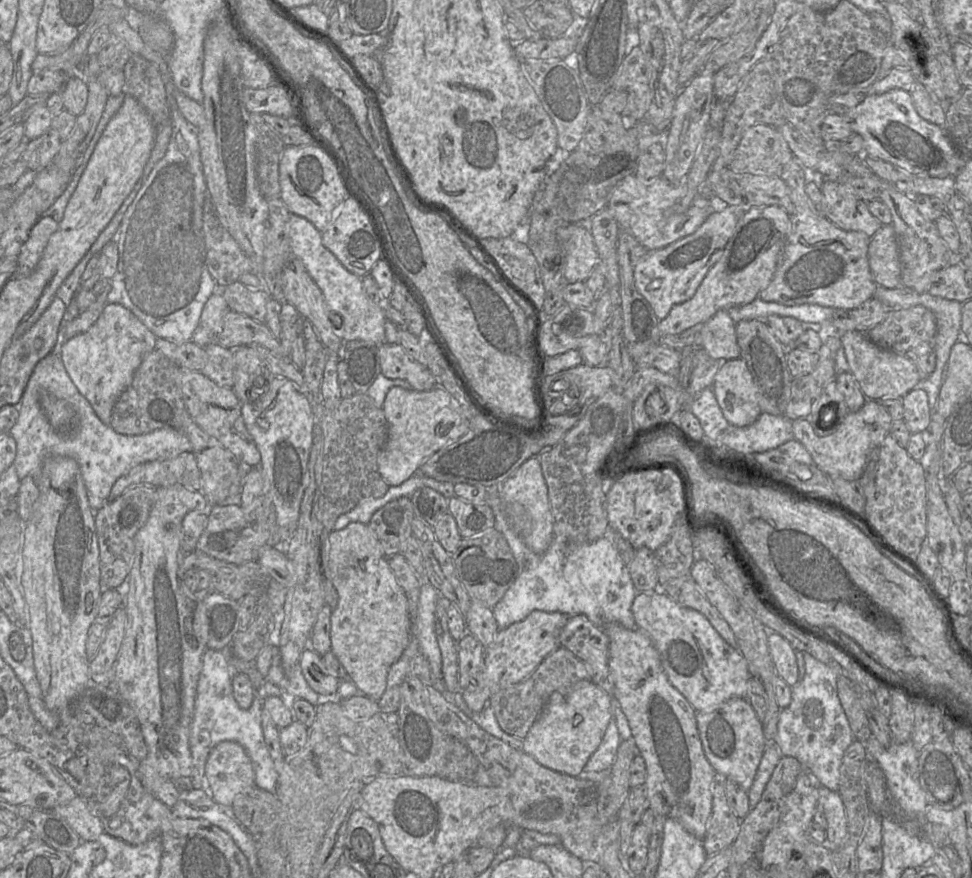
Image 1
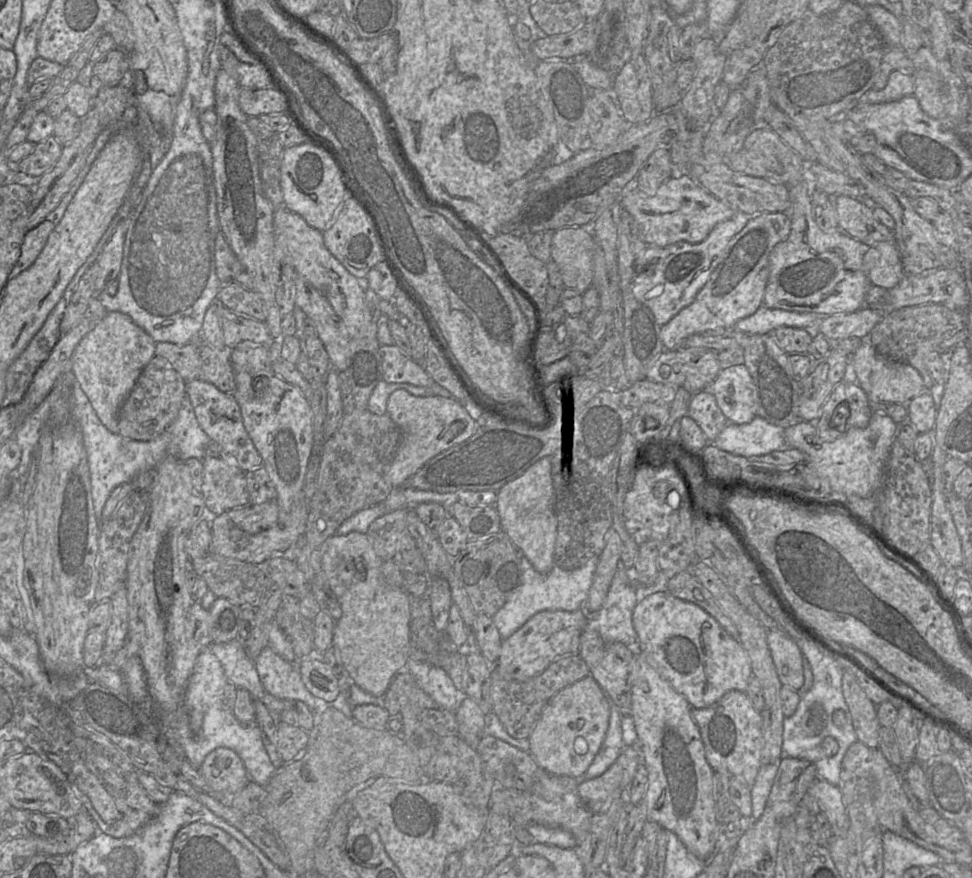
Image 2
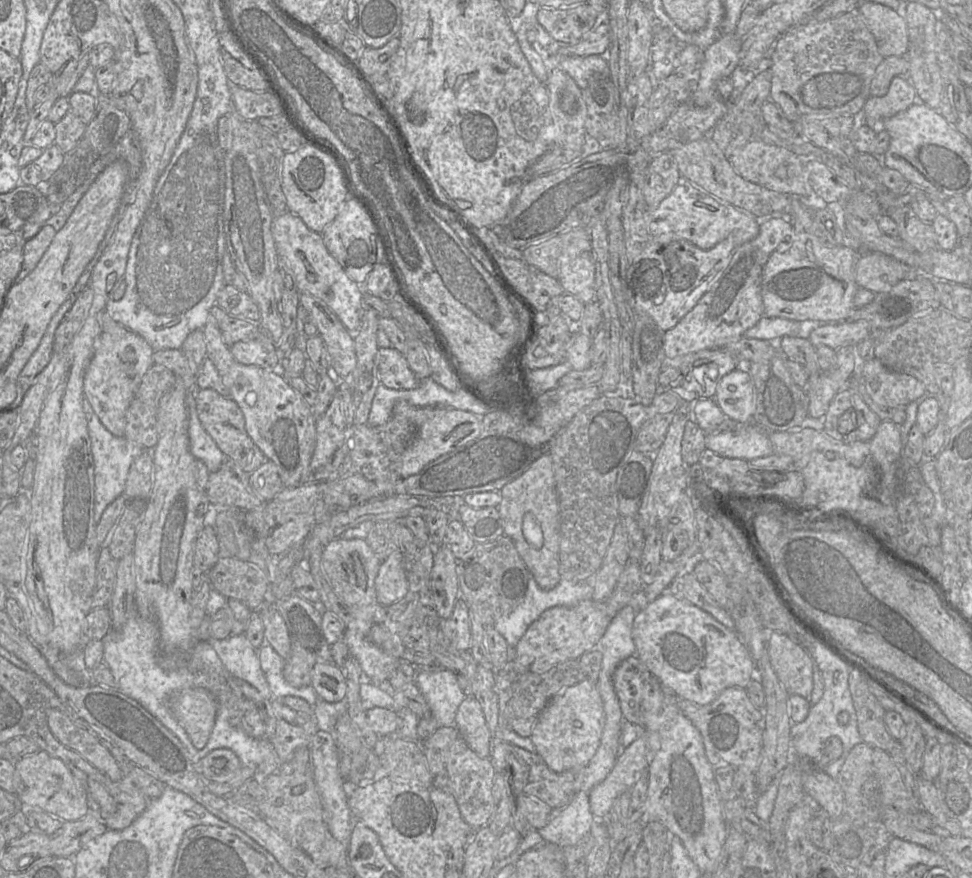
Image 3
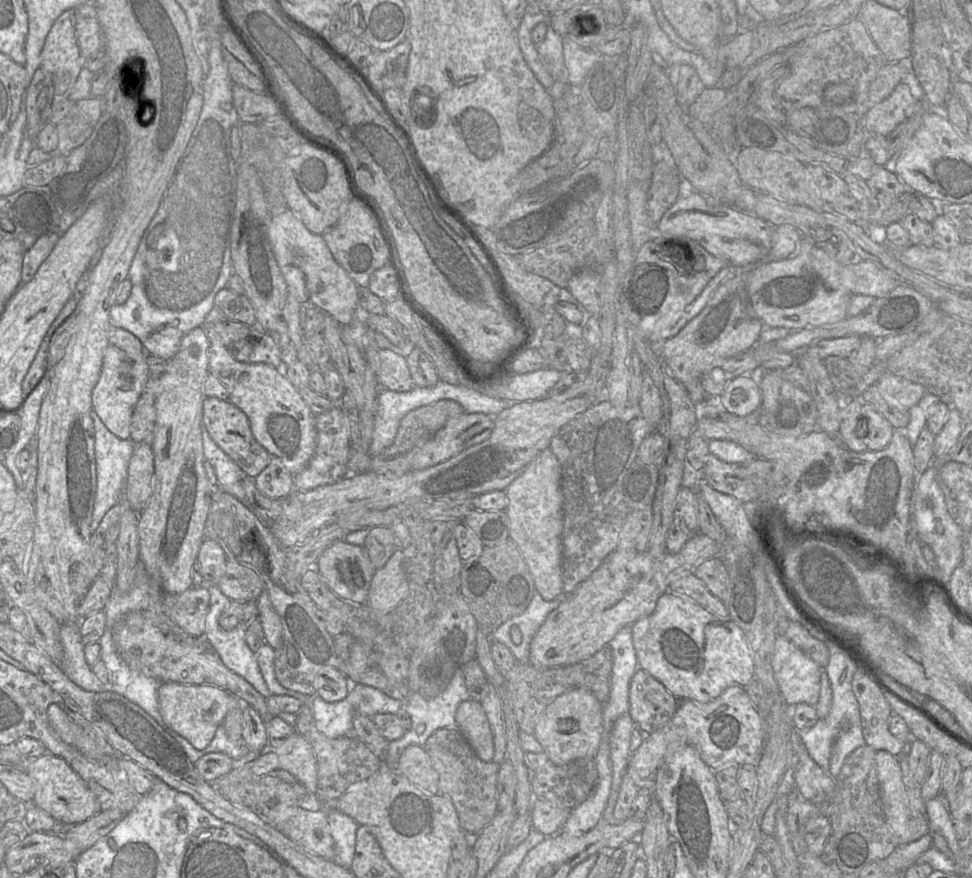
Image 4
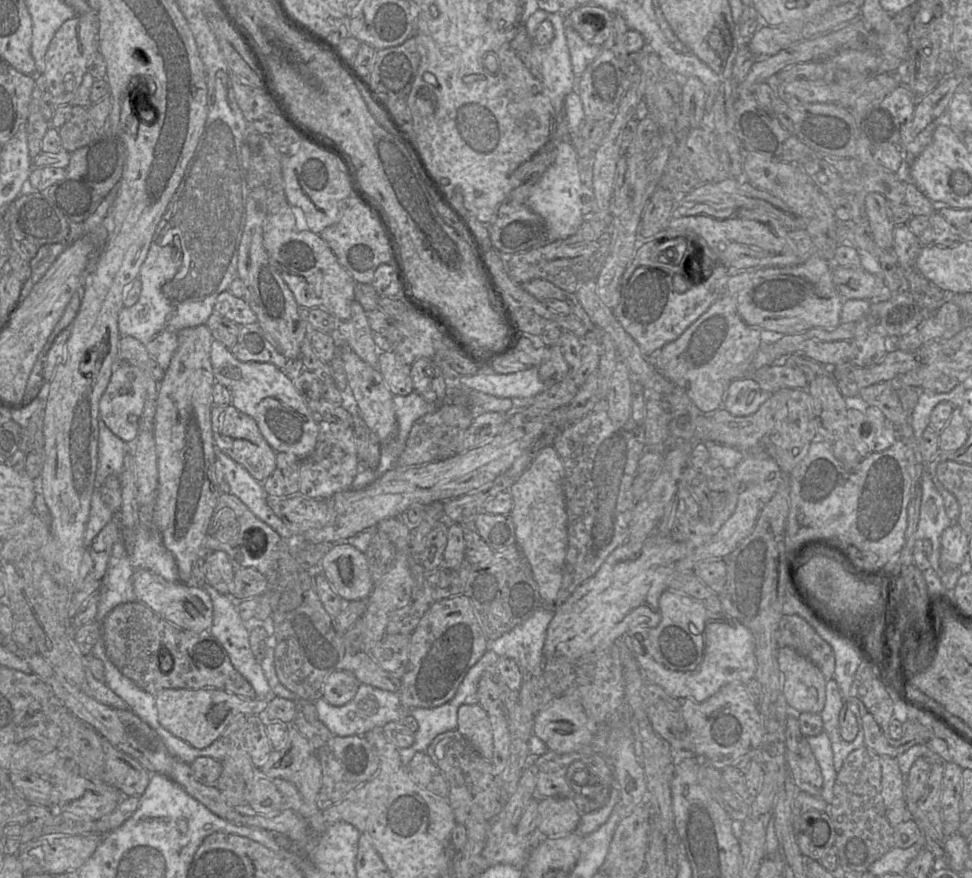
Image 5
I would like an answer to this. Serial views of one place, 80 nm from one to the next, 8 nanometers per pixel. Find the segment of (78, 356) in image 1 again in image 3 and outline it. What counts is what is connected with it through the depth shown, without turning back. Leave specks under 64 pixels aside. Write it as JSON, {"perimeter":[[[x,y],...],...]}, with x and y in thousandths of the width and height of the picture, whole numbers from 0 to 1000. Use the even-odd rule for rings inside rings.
{"perimeter":[[[130,375],[128,383],[105,378],[85,434],[86,451],[108,487],[118,497],[129,497],[130,468],[141,445],[146,429],[157,413],[158,399],[141,379]]]}

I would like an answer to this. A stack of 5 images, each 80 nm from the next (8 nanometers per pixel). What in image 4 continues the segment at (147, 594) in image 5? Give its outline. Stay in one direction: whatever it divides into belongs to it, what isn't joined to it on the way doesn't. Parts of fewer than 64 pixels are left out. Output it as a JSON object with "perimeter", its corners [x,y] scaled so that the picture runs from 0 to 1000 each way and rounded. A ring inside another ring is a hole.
{"perimeter":[[[197,669],[186,677],[168,677],[167,696],[185,716],[210,726],[216,677],[212,669]]]}

